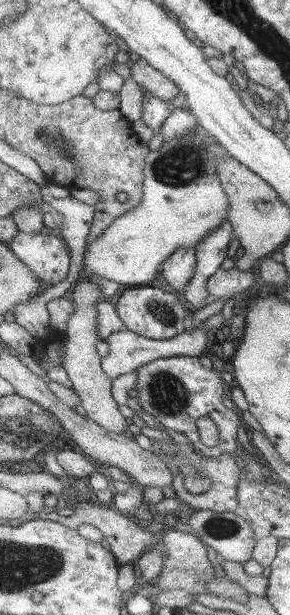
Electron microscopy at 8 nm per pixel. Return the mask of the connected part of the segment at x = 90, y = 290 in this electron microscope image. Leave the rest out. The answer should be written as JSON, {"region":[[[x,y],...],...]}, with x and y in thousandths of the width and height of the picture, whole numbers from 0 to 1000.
{"region":[[[307,447],[279,449],[255,460],[234,480],[259,493],[259,511],[231,522],[234,535],[221,541],[231,563],[221,597],[252,620],[259,637],[272,642],[283,662],[297,667],[303,678],[362,698],[424,707],[438,701],[438,681],[410,668],[390,636],[383,636],[383,615],[362,607],[355,593],[348,593],[348,576],[334,569],[338,559],[355,554],[345,548],[341,504],[334,504],[334,496],[359,486],[348,463],[328,460]]]}

